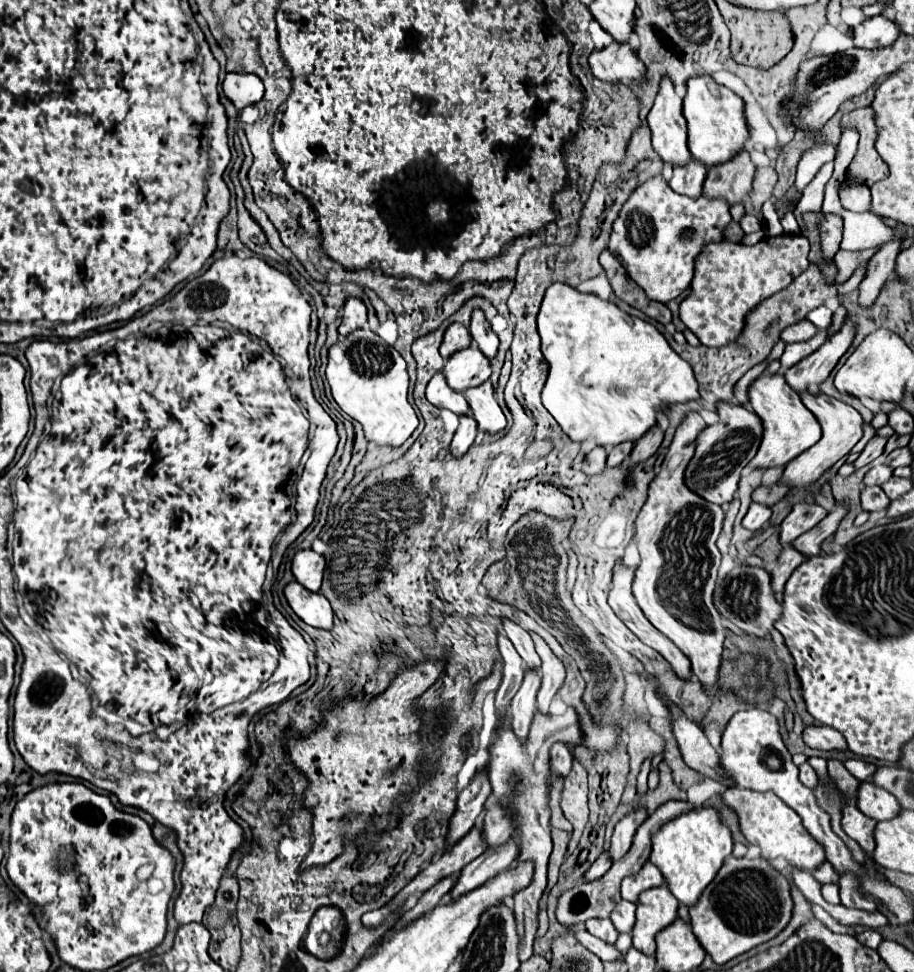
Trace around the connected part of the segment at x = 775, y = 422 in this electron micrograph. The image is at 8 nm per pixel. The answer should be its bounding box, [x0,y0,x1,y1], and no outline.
[748,373,820,469]

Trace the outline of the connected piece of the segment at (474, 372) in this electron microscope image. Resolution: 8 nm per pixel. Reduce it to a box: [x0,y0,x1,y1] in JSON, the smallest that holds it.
[442,347,492,391]

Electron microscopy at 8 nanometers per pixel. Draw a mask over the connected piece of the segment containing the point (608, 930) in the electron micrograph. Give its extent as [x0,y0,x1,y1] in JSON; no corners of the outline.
[584,919,618,945]

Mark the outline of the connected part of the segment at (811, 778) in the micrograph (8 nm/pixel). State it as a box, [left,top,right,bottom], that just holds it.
[798,763,818,789]

